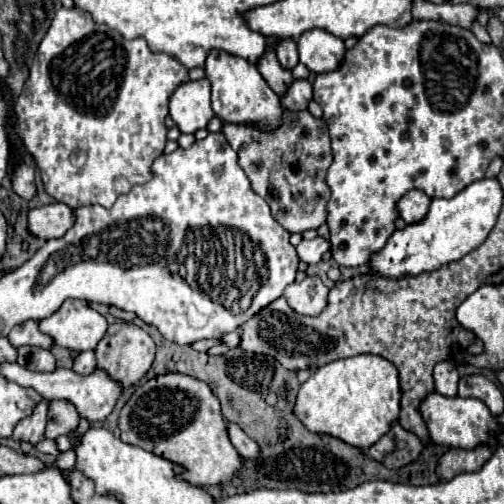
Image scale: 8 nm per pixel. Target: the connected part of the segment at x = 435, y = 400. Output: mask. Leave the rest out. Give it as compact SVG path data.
M437 391L429 393L421 401L421 415L429 431L429 439L435 445L445 445L445 447L461 447L461 449L473 449L473 445L479 443L489 443L495 445L495 439L489 437L491 431L497 429L497 421L491 415L491 411L485 407L483 401L477 399L463 399L459 395L455 397L445 397Z

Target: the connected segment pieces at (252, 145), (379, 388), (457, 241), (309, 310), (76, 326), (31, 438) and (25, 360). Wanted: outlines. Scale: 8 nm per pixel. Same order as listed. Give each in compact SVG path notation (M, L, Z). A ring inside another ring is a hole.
M307 109L303 111L283 111L281 125L273 131L259 129L257 125L235 125L223 123L223 135L227 143L239 157L239 165L249 177L253 191L261 195L273 217L289 231L303 233L307 229L317 229L327 221L327 201L331 199L331 189L325 181L327 169L333 161L331 137L327 123L313 117ZM289 163L303 163L305 177L291 185L285 177L285 167Z
M355 355L319 367L299 389L295 417L311 431L337 437L357 449L369 449L399 417L399 377L393 363L377 355Z
M479 179L451 199L431 199L429 211L421 221L409 223L405 229L395 229L385 247L371 255L371 275L383 279L403 279L407 275L437 271L443 265L465 257L487 239L501 211L501 201L503 191L497 179Z
M305 277L303 281L295 281L291 283L283 297L287 299L287 303L301 315L319 315L325 307L327 307L327 295L329 289L325 287L325 283L319 277Z
M67 299L53 315L39 321L39 331L49 335L57 347L89 351L107 331L107 321L87 303Z
M43 399L35 409L33 415L29 415L25 421L21 421L17 425L17 429L13 431L13 439L17 441L29 441L31 445L35 445L37 441L41 441L45 437L45 425L47 425L47 411L49 411L49 401Z
M19 347L17 363L29 371L55 371L55 357L49 349L43 347Z

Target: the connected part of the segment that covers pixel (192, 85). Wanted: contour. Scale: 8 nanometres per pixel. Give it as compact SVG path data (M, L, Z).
M207 79L189 81L175 89L175 93L171 95L169 115L173 117L181 133L195 133L197 129L207 127L209 121L215 117L209 91L211 85Z

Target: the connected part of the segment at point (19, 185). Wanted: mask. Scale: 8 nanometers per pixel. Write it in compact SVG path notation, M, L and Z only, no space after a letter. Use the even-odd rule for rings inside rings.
M19 165L13 173L13 191L23 199L33 199L37 195L35 187L35 169L29 165Z

